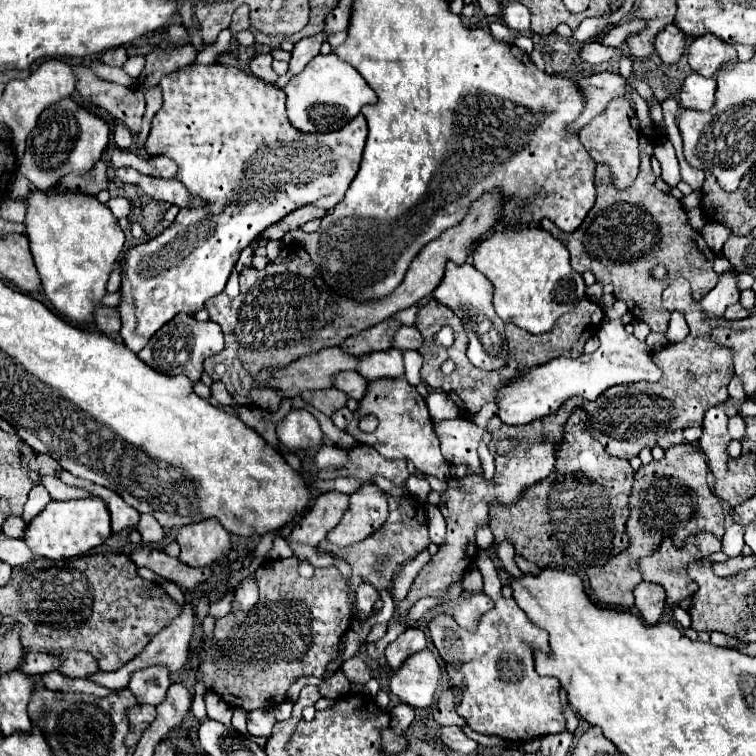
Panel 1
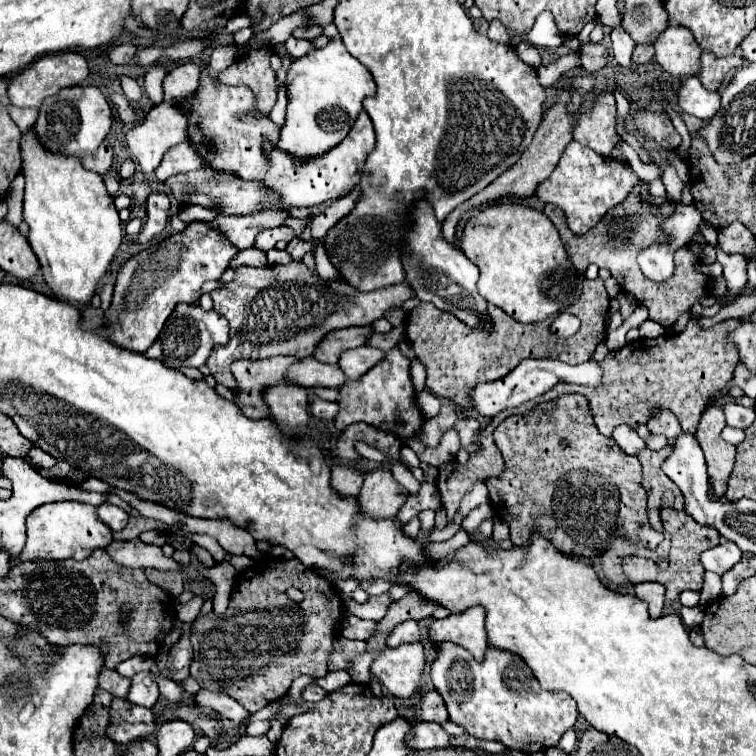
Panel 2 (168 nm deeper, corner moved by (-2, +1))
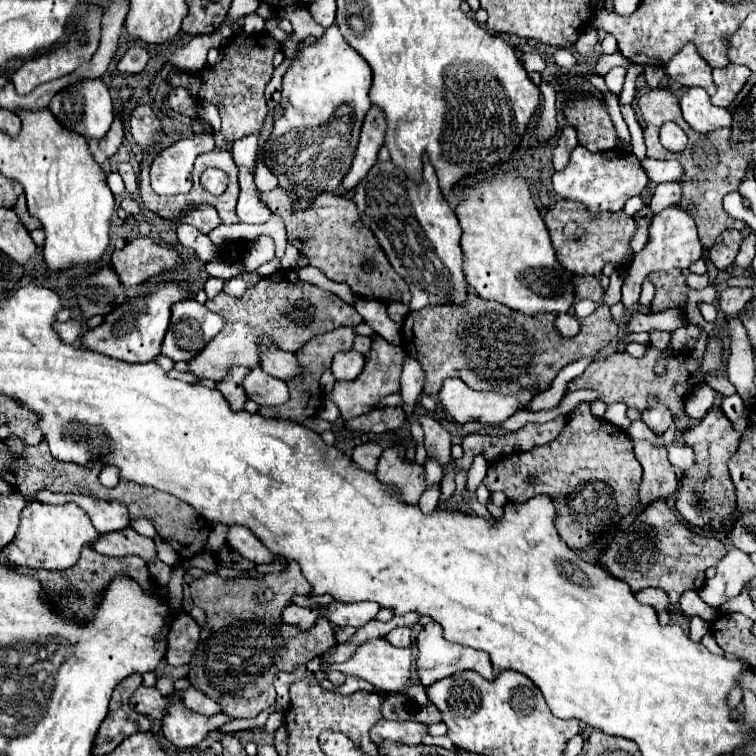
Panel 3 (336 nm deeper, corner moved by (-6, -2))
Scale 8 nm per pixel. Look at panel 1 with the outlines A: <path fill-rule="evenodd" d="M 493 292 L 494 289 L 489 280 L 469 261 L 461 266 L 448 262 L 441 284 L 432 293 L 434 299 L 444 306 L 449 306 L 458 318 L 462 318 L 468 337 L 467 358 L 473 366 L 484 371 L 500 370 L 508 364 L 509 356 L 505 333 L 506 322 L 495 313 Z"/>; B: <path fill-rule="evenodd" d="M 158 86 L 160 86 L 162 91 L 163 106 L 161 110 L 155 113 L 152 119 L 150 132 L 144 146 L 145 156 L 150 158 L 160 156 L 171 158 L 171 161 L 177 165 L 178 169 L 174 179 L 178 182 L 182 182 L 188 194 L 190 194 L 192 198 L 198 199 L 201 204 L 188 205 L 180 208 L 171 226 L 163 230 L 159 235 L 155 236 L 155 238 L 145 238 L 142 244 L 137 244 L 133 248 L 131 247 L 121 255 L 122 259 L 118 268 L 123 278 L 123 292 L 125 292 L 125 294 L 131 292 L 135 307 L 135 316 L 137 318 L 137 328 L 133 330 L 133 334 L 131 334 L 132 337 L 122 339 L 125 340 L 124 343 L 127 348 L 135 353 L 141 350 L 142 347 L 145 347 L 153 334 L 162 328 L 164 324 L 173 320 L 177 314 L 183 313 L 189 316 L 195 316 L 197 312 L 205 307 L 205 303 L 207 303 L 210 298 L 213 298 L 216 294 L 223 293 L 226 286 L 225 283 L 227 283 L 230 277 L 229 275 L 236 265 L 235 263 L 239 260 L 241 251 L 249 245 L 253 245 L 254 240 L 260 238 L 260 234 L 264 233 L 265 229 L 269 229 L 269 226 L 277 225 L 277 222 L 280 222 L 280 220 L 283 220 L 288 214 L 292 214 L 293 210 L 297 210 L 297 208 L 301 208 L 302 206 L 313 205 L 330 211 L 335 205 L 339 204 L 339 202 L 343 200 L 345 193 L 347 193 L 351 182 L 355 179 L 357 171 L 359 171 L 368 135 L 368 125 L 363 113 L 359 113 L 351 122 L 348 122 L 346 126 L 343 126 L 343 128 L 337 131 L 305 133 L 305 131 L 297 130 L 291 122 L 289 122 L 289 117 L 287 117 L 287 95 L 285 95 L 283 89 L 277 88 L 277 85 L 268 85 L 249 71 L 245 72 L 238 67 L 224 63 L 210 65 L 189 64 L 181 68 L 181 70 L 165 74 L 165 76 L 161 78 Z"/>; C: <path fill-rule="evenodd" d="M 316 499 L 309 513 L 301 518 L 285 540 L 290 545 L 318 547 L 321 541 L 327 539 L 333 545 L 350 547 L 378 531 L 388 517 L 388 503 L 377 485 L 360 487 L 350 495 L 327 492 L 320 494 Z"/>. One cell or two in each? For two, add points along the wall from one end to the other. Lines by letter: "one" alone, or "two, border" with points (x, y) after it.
A: one
B: one
C: two, border (349, 495), (348, 504), (340, 519), (326, 533), (326, 538)

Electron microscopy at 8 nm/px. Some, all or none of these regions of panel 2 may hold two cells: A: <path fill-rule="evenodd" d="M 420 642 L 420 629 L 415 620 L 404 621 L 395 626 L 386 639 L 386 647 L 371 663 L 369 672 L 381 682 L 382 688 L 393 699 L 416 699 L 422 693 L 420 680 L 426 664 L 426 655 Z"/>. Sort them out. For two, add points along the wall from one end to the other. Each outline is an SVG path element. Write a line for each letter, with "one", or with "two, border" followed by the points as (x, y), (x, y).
A: two, border (419, 642), (405, 642), (394, 647), (386, 646)

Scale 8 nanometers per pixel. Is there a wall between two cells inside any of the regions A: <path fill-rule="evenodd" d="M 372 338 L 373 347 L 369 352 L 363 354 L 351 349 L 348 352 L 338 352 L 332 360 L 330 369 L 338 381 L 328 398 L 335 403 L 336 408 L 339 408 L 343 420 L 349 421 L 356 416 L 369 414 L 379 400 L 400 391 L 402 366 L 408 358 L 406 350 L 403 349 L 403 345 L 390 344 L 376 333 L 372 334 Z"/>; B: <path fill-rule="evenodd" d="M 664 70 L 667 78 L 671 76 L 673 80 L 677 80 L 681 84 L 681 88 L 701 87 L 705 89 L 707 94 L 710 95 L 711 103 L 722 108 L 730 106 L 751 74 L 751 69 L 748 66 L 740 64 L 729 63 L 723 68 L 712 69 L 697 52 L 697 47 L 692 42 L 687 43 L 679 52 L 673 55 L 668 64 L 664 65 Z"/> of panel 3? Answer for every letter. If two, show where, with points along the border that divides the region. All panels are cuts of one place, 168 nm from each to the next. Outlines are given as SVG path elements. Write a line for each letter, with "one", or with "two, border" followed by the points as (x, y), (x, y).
A: two, border (365, 354), (365, 363), (356, 377), (354, 379), (338, 381)
B: two, border (712, 69), (711, 78), (715, 91), (710, 95)

